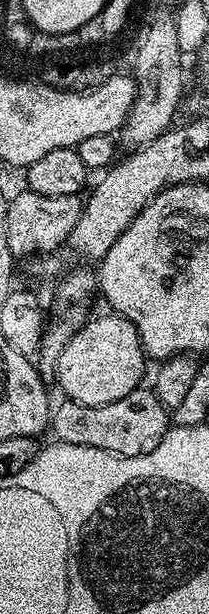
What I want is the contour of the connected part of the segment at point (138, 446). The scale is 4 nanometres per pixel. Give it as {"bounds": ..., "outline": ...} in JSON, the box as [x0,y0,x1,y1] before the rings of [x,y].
{"bounds":[51,387,171,457],"outline":[[[138,387],[131,391],[131,395],[123,395],[123,399],[115,399],[115,403],[103,403],[99,407],[87,407],[68,399],[62,402],[51,413],[51,433],[57,441],[95,447],[120,457],[147,455],[147,451],[155,451],[171,428],[170,410],[149,387]]]}

